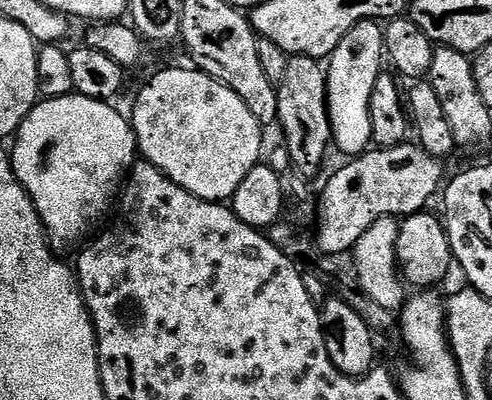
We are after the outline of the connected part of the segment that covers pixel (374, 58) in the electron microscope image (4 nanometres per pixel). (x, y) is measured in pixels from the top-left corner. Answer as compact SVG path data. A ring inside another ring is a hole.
M372 20L357 24L345 36L345 40L341 40L341 44L337 44L337 48L331 53L329 61L326 63L327 72L327 111L329 112L329 120L331 121L331 136L334 145L339 145L339 150L346 156L358 156L372 145L373 124L369 116L369 100L373 100L373 84L377 84L382 63L385 58L385 47L383 45L384 27L378 21Z

